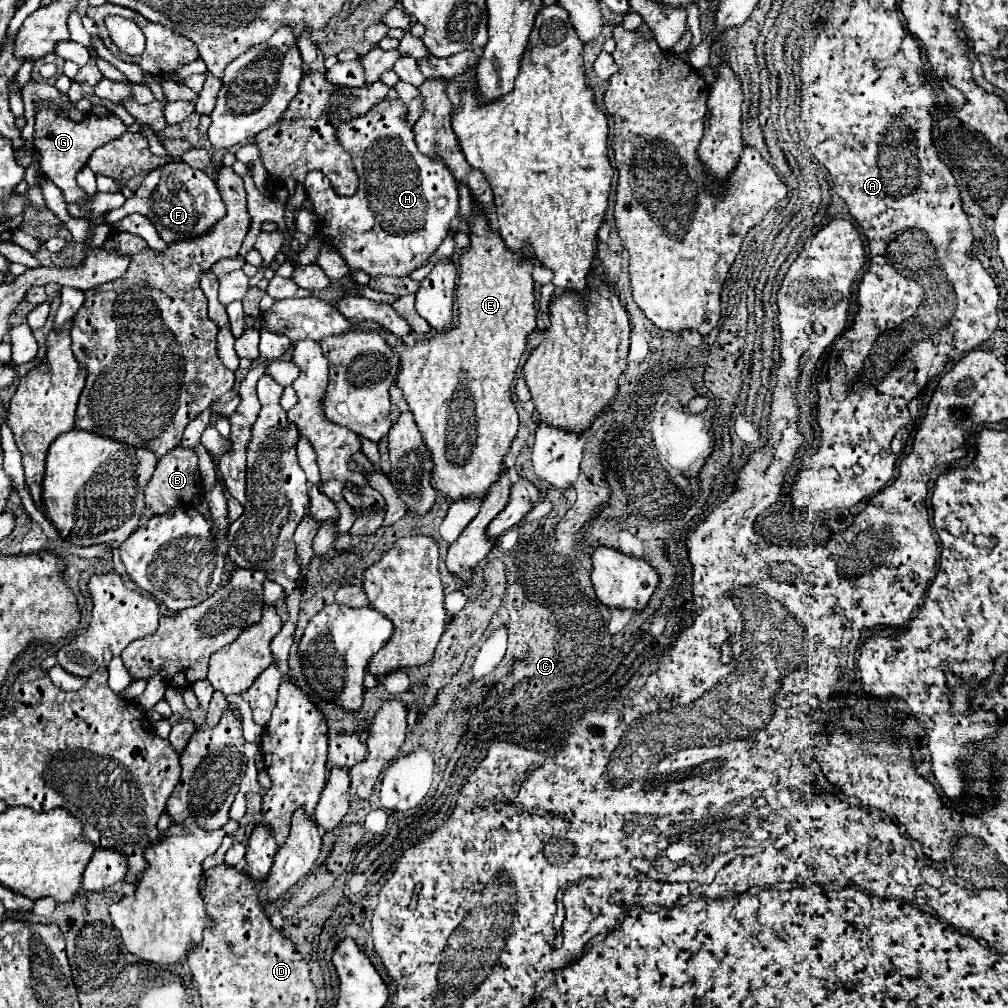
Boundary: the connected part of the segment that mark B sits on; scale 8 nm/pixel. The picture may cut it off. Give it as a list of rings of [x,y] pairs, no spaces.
[[[178,446],[178,448],[168,450],[166,456],[158,460],[154,476],[144,490],[144,500],[146,500],[146,508],[150,508],[152,514],[164,514],[174,506],[190,504],[192,498],[200,494],[202,494],[202,484],[200,484],[198,456],[194,450],[184,450]]]

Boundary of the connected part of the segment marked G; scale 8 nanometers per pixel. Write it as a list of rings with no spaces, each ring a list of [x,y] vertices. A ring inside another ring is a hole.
[[[48,104],[48,106],[42,106],[36,110],[34,146],[42,154],[42,158],[40,158],[42,174],[48,176],[64,192],[68,202],[80,202],[86,198],[86,190],[78,186],[76,174],[86,166],[90,154],[98,146],[120,138],[124,132],[128,132],[128,126],[124,126],[124,122],[112,114],[104,116],[104,118],[88,114],[88,118],[84,118],[82,122],[72,122],[70,118],[58,116],[58,112],[60,112],[60,108],[56,104]]]

